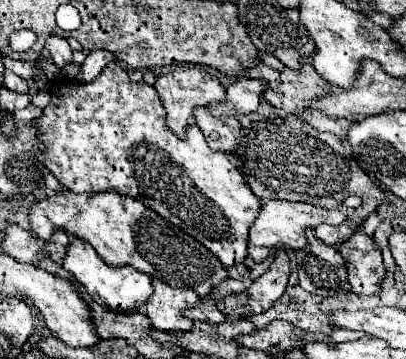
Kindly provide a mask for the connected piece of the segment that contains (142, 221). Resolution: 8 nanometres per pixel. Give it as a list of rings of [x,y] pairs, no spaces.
[[[63,189],[53,197],[33,203],[29,223],[31,231],[43,241],[49,241],[55,229],[65,229],[69,235],[89,241],[107,265],[133,265],[173,287],[191,287],[199,297],[209,295],[209,291],[227,277],[227,269],[201,243],[195,243],[193,237],[143,203],[127,195],[117,195],[117,191],[89,195]]]

